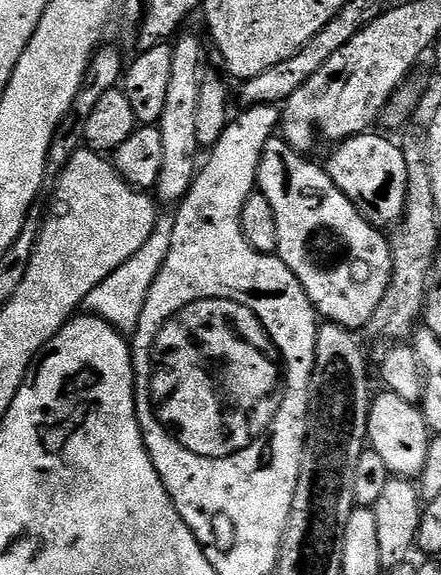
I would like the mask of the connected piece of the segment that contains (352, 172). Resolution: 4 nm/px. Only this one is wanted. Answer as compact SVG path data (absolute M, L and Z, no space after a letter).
M362 133L342 139L332 148L327 162L331 181L357 206L362 217L378 229L392 228L405 212L407 161L400 146L381 135Z

